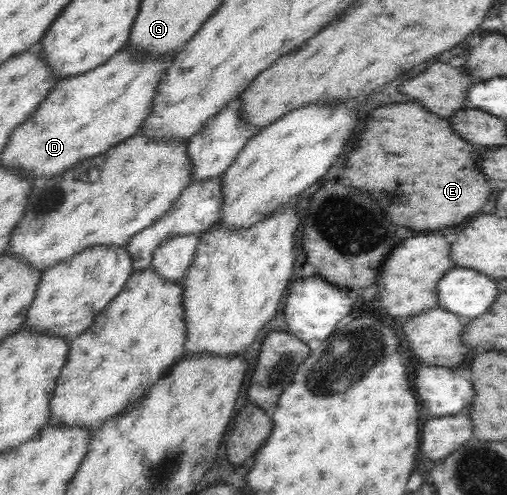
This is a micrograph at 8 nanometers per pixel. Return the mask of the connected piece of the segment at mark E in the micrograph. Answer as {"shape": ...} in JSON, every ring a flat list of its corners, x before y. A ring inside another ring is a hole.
{"shape":[[412,100,409,104,375,108,371,116,367,116,363,132,359,132,351,152,347,154,345,176,355,188,369,192,391,222,411,230,437,230,465,222,469,216,477,214,491,192,485,176,477,168,473,146,453,134,447,120,433,116]]}

